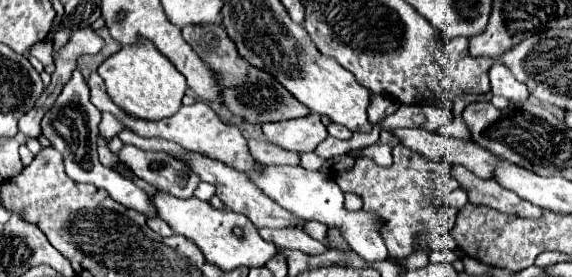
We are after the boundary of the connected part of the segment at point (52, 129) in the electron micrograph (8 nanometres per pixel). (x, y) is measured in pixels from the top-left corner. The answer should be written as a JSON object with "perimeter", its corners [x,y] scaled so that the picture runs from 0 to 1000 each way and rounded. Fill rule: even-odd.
{"perimeter":[[[140,256],[126,264],[126,285],[112,307],[108,336],[101,343],[98,372],[91,379],[87,401],[80,401],[77,430],[73,430],[73,480],[77,495],[91,516],[94,538],[101,538],[112,567],[112,617],[122,646],[140,653],[140,661],[161,661],[168,675],[178,675],[192,697],[196,718],[203,718],[206,733],[245,762],[255,791],[269,791],[276,783],[276,755],[269,747],[266,718],[241,682],[227,646],[213,639],[210,625],[182,603],[171,581],[171,444],[175,444],[175,401],[161,379],[157,365],[157,336],[154,336],[154,307],[147,292],[147,278],[140,271]]]}

